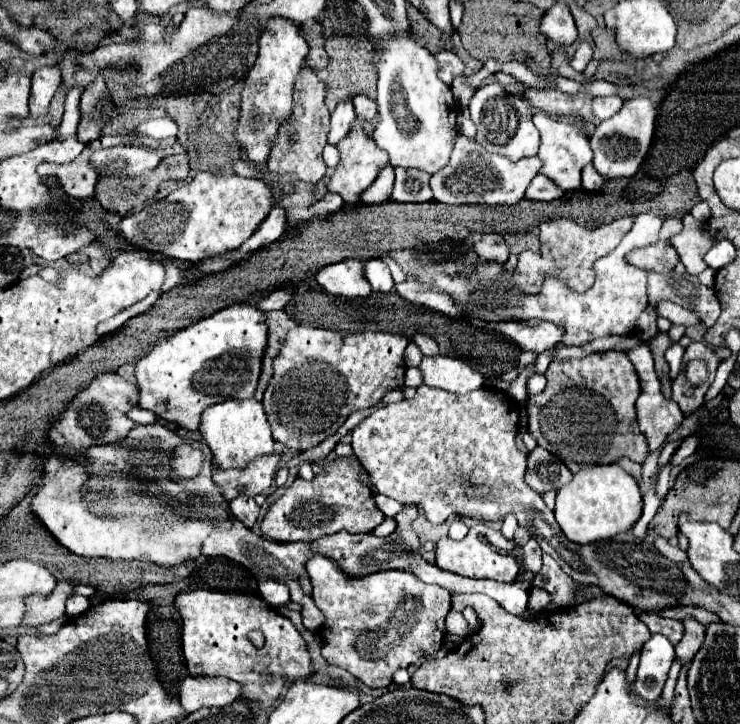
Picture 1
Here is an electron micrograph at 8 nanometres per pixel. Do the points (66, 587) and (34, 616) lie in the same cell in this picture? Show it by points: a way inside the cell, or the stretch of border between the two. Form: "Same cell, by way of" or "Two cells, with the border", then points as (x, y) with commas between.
Same cell, by way of (58, 595)

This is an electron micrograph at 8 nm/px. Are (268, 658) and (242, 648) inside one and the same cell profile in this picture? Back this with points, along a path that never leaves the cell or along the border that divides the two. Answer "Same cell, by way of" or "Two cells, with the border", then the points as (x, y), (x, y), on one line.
Same cell, by way of (260, 659), (253, 653)

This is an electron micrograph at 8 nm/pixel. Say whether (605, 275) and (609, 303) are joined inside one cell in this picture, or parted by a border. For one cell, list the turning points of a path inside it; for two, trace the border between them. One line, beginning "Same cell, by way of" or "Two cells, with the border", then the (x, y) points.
Same cell, by way of (607, 289)

